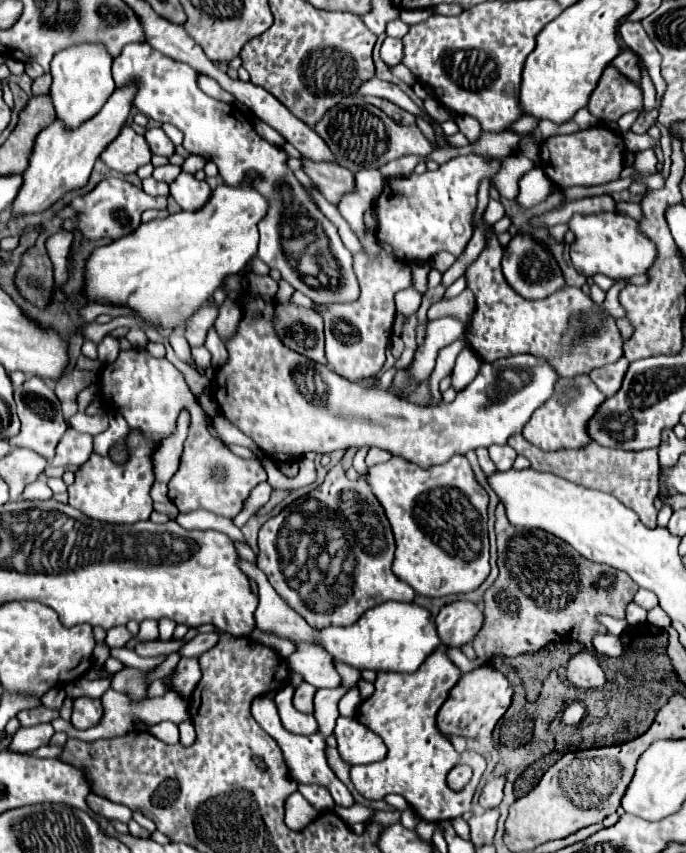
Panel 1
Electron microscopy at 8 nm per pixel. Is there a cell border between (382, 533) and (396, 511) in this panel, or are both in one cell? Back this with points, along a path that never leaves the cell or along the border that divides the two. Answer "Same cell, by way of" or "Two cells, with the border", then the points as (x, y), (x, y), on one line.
Two cells, with the border (368, 482), (371, 484), (375, 497), (382, 504), (394, 533), (395, 558), (392, 570), (402, 582), (409, 584), (417, 592), (417, 595)

